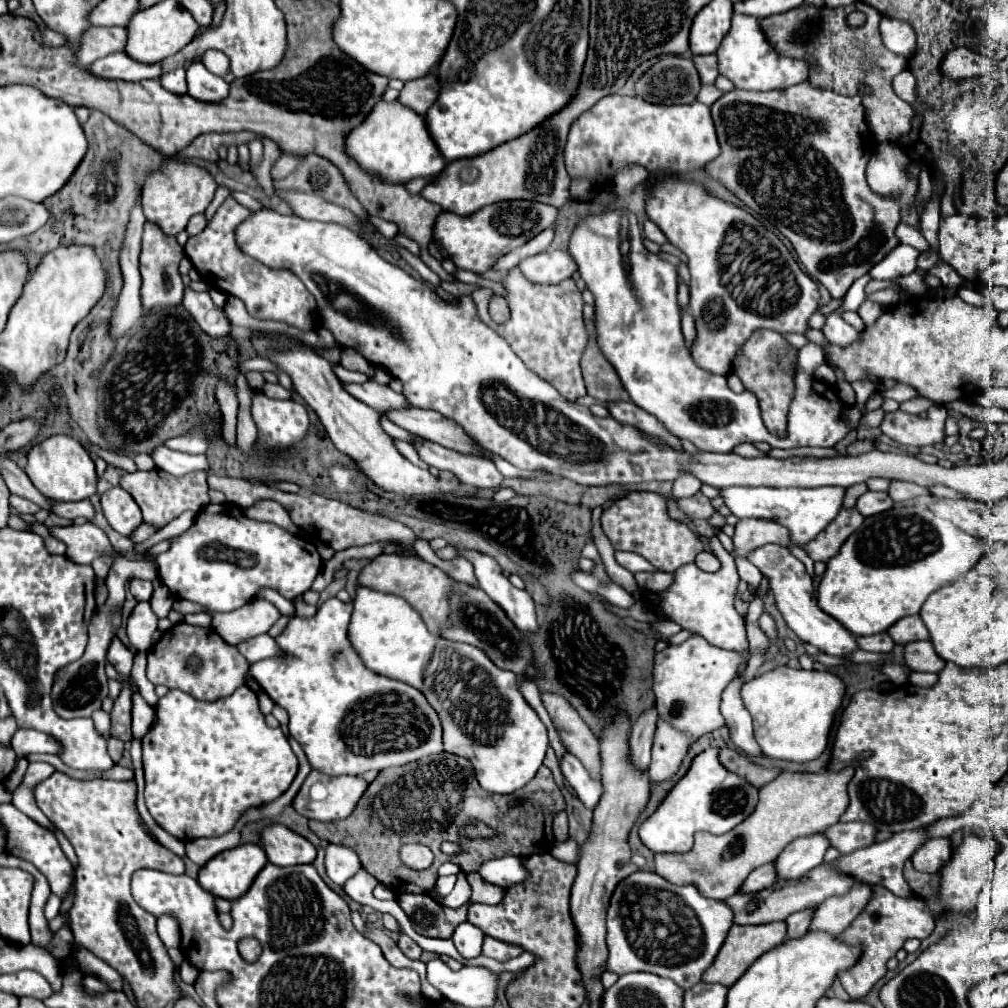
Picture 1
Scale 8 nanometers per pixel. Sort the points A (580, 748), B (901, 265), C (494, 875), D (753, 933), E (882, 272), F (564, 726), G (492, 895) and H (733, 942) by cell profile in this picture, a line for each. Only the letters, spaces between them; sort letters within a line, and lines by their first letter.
A F
B E
C
D H
G

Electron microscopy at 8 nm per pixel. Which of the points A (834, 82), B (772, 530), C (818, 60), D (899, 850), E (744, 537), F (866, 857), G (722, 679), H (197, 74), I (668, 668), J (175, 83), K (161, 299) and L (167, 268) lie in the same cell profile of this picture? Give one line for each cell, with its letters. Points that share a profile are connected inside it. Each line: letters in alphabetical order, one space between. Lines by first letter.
A C
B E
D F
G I
H
J
K L

